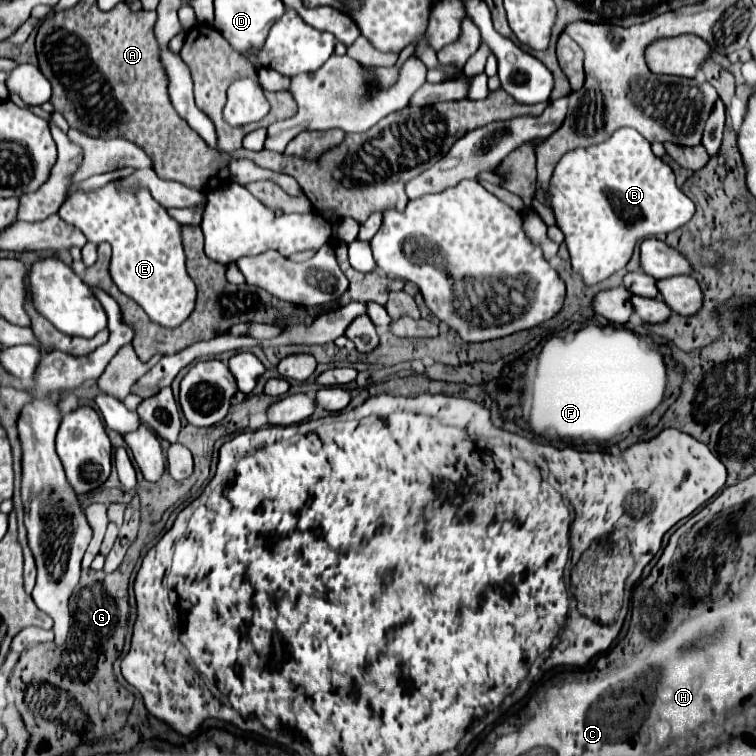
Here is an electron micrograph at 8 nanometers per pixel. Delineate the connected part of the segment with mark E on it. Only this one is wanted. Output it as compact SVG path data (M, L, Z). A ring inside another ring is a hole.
M106 185L94 191L74 191L58 211L60 219L80 229L90 243L110 243L112 245L112 259L116 267L110 267L110 275L118 289L134 299L148 317L164 327L178 327L188 315L194 311L196 301L196 285L186 273L186 257L182 251L182 225L168 215L168 211L148 193L144 187L126 189L122 185Z

